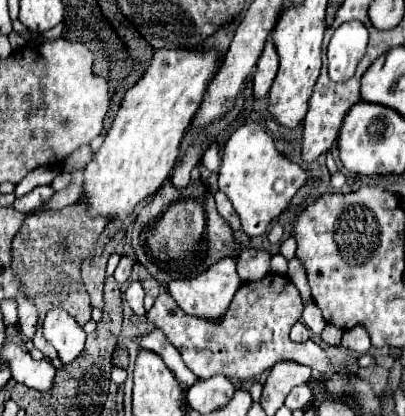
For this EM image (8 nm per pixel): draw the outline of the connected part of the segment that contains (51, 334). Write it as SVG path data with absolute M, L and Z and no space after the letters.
M62 309L50 311L44 319L42 329L44 337L58 351L58 359L62 361L62 365L68 365L84 351L86 333L82 327L78 327L78 323L74 323L70 315L66 315L66 311Z

